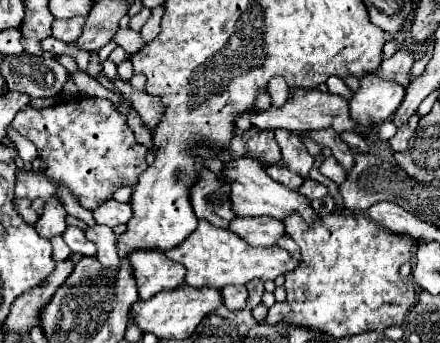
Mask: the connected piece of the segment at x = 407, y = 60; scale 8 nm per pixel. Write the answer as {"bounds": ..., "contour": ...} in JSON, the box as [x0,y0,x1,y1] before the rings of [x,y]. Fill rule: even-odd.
{"bounds":[374,51,414,87],"contour":[[[396,51],[390,59],[382,61],[382,65],[374,71],[374,75],[386,81],[396,81],[402,87],[406,87],[412,63],[414,63],[414,57],[408,51]]]}

